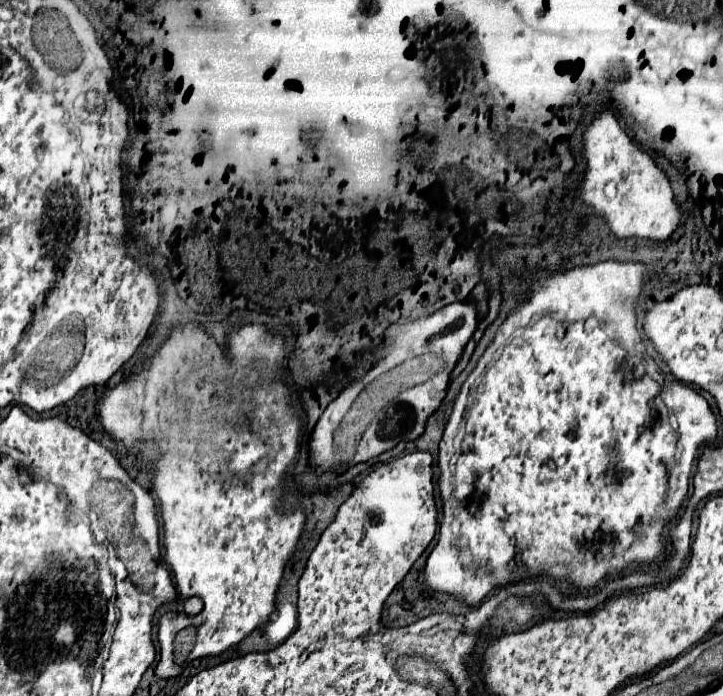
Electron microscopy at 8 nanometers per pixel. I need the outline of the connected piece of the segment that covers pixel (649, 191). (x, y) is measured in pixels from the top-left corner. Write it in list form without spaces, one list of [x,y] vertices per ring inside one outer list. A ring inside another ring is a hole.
[[[602,112],[586,130],[584,134],[584,158],[588,162],[588,170],[580,188],[580,198],[582,202],[590,204],[596,212],[600,212],[610,230],[618,238],[628,238],[628,236],[638,236],[638,238],[650,238],[650,240],[666,240],[680,224],[680,208],[674,200],[674,192],[670,188],[668,178],[664,172],[652,162],[652,158],[642,152],[628,136],[626,132],[618,126],[616,118],[612,112]]]

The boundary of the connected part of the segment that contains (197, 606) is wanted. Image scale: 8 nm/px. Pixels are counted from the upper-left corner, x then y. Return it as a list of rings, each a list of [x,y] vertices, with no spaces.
[[[184,598],[182,600],[182,612],[184,614],[196,614],[196,612],[202,612],[202,600],[200,598]]]

